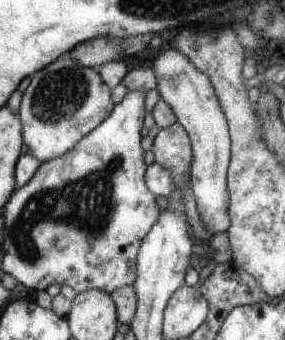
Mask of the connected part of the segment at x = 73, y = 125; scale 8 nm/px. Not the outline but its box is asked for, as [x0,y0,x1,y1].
[19,54,113,163]

